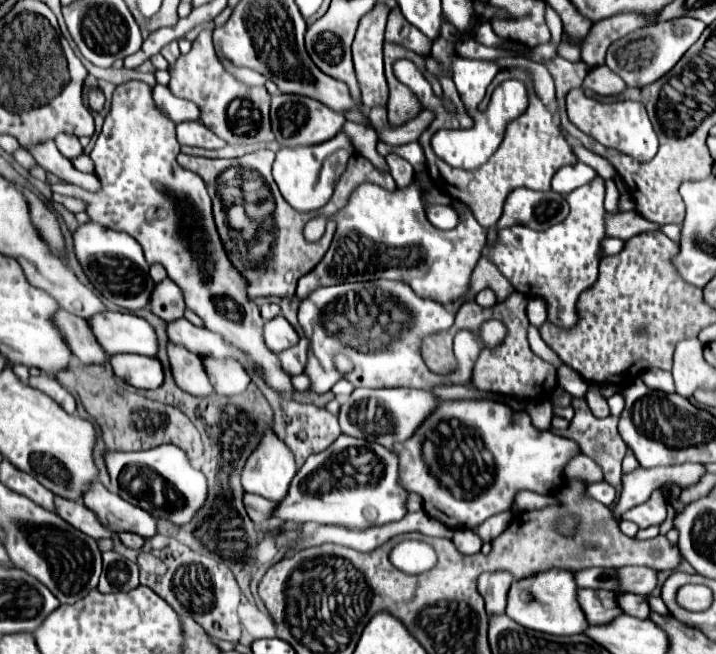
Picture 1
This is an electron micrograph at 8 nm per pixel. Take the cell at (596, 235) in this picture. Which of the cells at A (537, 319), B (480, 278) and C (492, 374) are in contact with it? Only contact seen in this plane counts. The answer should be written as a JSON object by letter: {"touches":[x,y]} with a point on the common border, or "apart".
{"A":{"touches":[544,302]},"B":{"touches":[499,270]},"C":{"touches":[521,293]}}

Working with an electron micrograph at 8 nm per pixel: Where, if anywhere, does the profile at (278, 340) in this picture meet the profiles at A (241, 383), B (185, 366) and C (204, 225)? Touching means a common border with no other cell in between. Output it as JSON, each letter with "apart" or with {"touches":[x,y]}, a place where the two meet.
{"A":"apart","B":"apart","C":{"touches":[264,341]}}

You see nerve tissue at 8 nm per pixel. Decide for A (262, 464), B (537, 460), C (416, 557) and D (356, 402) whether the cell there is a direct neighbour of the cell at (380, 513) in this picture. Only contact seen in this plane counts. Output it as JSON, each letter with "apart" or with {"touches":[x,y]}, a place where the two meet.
{"A":{"touches":[289,486]},"B":{"touches":[399,472]},"C":"apart","D":{"touches":[356,437]}}

